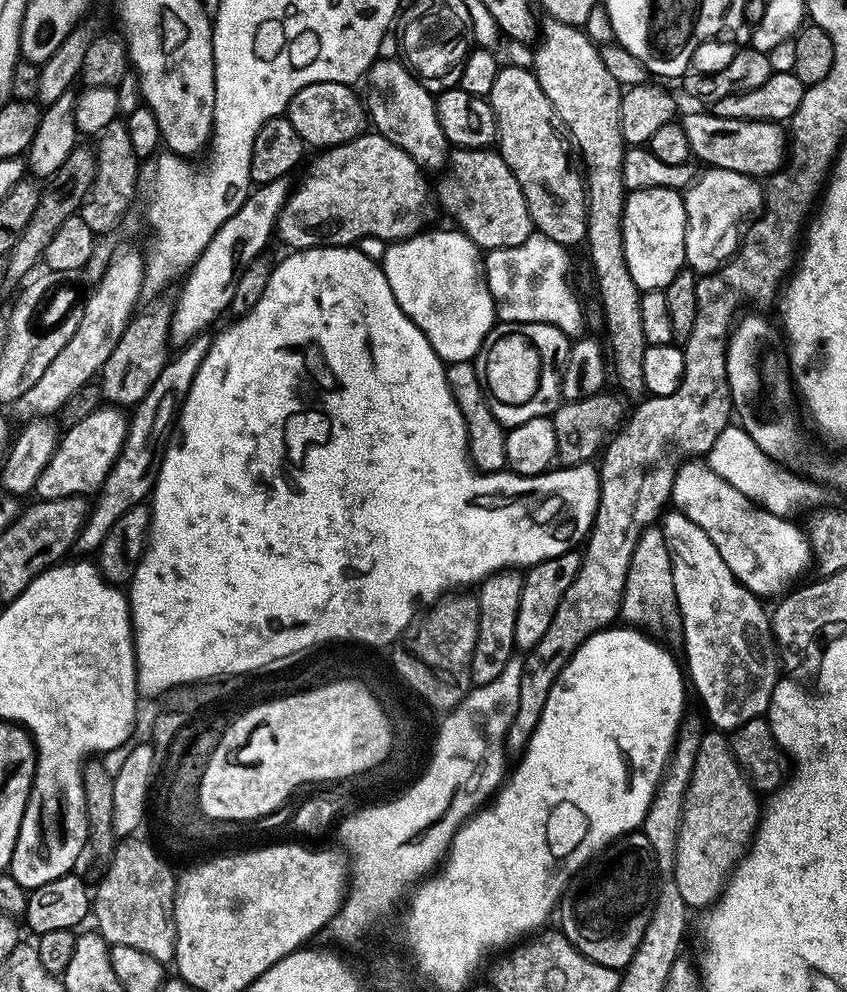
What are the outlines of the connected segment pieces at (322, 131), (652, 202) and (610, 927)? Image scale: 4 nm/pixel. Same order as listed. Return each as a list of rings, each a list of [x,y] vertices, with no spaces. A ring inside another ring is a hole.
[[[314,83],[304,87],[288,104],[286,117],[296,132],[306,142],[318,145],[318,148],[337,147],[363,135],[368,128],[370,118],[365,103],[349,84]],[[367,124],[367,128],[366,128]]]
[[[638,188],[627,193],[624,202],[624,249],[626,264],[630,266],[630,278],[645,292],[667,288],[685,267],[686,232],[688,219],[683,195],[674,188]]]
[[[643,831],[630,832],[608,845],[579,873],[578,882],[565,891],[558,908],[559,931],[563,932],[565,938],[586,958],[602,966],[623,970],[627,968],[630,958],[634,958],[638,942],[642,942],[642,934],[646,934],[646,926],[650,922],[650,914],[654,910],[659,893],[660,871],[656,869],[656,859],[650,842]]]

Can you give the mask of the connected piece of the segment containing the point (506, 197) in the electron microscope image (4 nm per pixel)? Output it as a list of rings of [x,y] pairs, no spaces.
[[[460,146],[447,153],[447,168],[448,176],[440,180],[440,204],[452,215],[456,223],[453,225],[469,236],[477,248],[491,250],[518,246],[533,235],[534,225],[526,198],[499,151]]]

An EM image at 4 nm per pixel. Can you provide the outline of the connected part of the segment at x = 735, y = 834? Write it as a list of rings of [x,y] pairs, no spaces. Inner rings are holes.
[[[720,730],[705,731],[698,746],[694,774],[684,795],[684,821],[680,824],[680,837],[676,847],[677,864],[674,866],[674,878],[678,882],[682,902],[686,902],[689,909],[704,910],[719,901],[736,865],[749,851],[755,837],[758,821],[762,815],[761,805],[756,805],[756,799],[757,793],[740,768],[736,755],[732,753],[729,737]]]

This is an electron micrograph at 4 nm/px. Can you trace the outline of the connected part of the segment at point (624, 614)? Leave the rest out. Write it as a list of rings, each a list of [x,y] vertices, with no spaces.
[[[657,525],[645,527],[640,533],[634,554],[631,555],[630,569],[627,570],[626,586],[623,590],[623,601],[620,603],[621,621],[628,626],[656,632],[670,632],[681,629],[680,611],[676,602],[672,554],[663,529]]]

